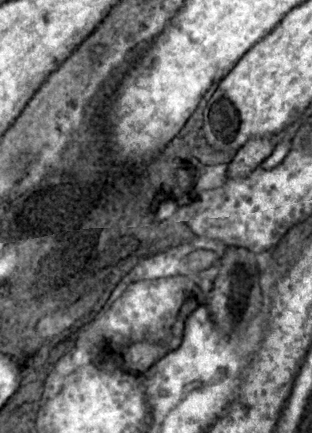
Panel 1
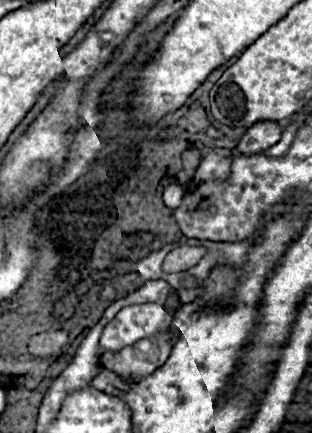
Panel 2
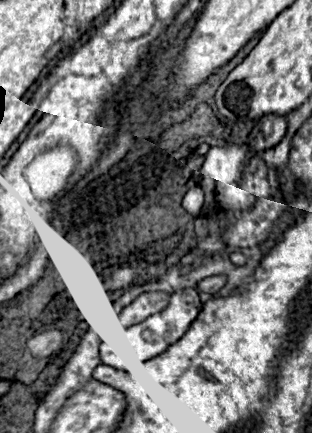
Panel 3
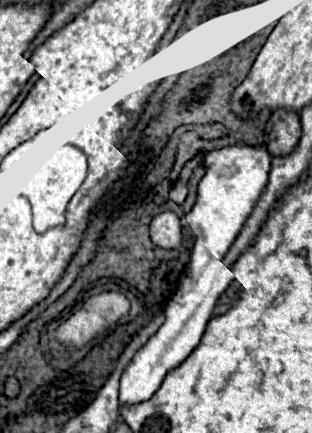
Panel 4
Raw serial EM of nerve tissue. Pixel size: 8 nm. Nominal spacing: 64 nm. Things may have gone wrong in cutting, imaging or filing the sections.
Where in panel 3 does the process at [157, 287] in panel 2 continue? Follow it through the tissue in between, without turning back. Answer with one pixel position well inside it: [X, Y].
[145, 304]

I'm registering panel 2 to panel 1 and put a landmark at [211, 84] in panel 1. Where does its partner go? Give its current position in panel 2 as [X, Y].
[218, 70]

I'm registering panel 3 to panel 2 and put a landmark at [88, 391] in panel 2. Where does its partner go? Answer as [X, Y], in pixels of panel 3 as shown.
[84, 379]

